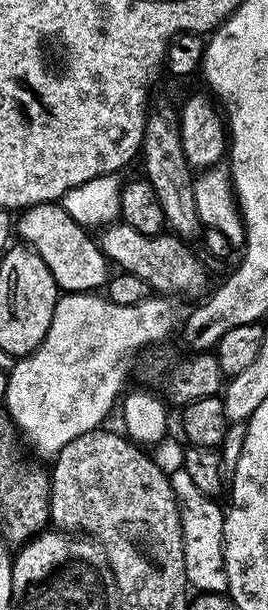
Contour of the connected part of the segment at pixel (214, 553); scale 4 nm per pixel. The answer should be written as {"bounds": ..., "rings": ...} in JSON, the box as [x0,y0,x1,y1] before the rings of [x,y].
{"bounds":[169,465,228,594],"rings":[[[182,465],[169,472],[171,488],[180,506],[183,531],[183,557],[189,586],[203,594],[225,594],[228,590],[224,561],[225,510],[211,496],[203,494]]]}

